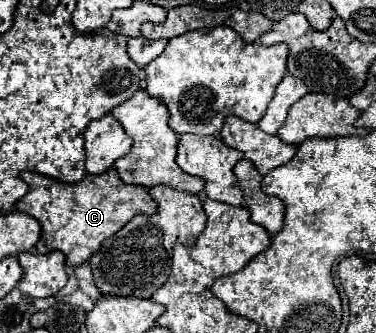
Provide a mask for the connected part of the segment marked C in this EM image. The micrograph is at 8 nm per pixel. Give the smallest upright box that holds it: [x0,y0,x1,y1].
[17,169,157,265]

